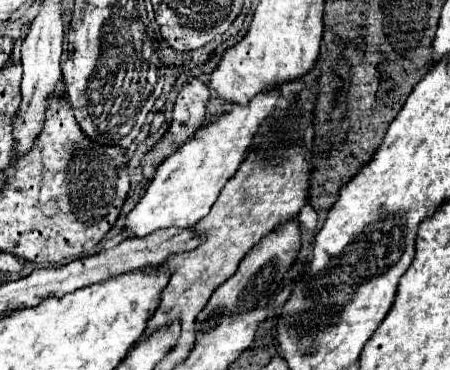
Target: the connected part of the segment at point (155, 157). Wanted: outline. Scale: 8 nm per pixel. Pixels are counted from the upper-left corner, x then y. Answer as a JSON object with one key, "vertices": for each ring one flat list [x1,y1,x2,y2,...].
{"vertices":[[190,78,188,84,184,84,184,88,176,98,176,106,172,112,174,120,168,128,168,134,142,158,140,166,146,178,152,178,160,162,168,158,174,150,178,150,180,144,190,140,194,132,204,126,204,112,208,98,210,98,208,86,204,86,198,78]]}

